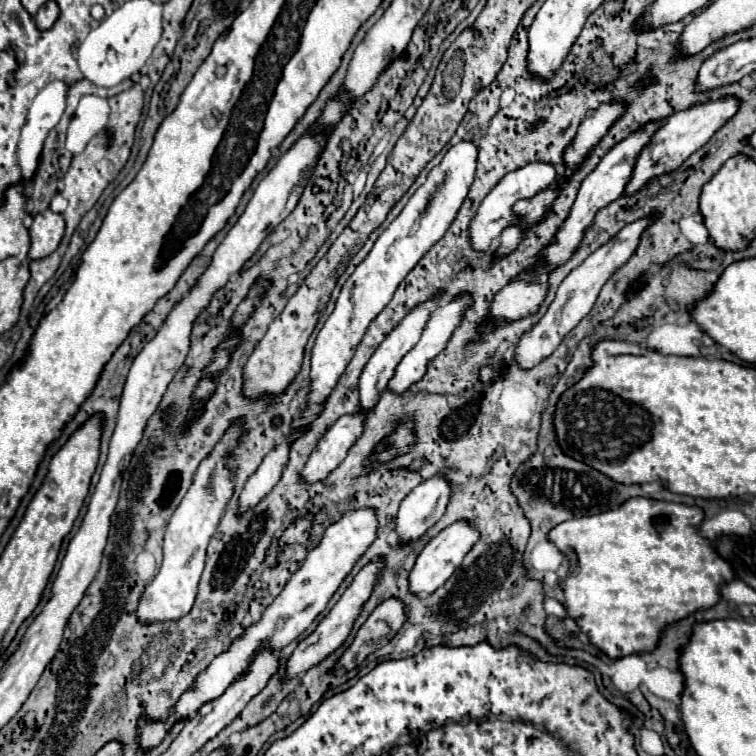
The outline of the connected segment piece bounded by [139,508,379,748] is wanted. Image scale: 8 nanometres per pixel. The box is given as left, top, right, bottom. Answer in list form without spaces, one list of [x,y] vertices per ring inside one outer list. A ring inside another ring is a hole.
[[[359,508],[353,512],[347,512],[339,522],[331,524],[325,530],[325,536],[321,540],[321,544],[317,548],[313,548],[305,560],[305,564],[295,572],[295,576],[287,582],[287,586],[283,588],[283,592],[275,598],[275,602],[267,608],[267,612],[263,614],[261,622],[257,622],[255,626],[247,628],[247,632],[233,642],[233,646],[223,652],[221,656],[217,656],[211,666],[201,672],[195,680],[193,690],[185,692],[177,706],[173,716],[161,724],[161,722],[151,722],[139,728],[141,734],[141,746],[143,748],[153,748],[157,746],[163,736],[167,734],[167,730],[173,726],[175,720],[187,720],[191,718],[201,704],[205,704],[207,700],[213,700],[217,696],[221,696],[225,692],[225,688],[241,674],[247,670],[249,662],[253,660],[253,656],[257,654],[257,650],[271,646],[271,648],[285,648],[289,642],[293,642],[301,632],[305,632],[309,628],[309,624],[319,616],[319,612],[325,610],[329,598],[337,592],[337,588],[341,586],[341,582],[345,580],[345,576],[351,572],[351,568],[355,566],[355,562],[365,554],[365,550],[373,544],[375,536],[377,536],[377,512],[375,508]]]

